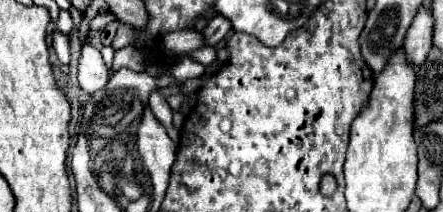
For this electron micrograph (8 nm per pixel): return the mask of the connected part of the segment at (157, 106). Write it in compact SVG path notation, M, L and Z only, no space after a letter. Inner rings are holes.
M158 88L155 89L149 96L149 107L155 117L166 128L168 136L173 140L173 142L179 143L181 133L179 130L177 133L177 129L174 129L173 127L173 111Z

